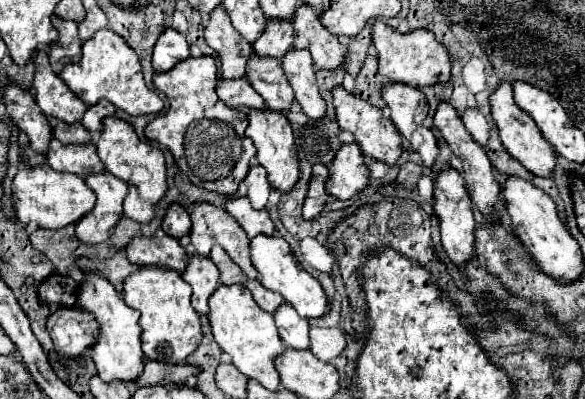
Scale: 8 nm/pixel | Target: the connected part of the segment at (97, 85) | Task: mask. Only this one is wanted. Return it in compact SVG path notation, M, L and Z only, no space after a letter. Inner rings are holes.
M99 30L99 34L95 34L91 40L87 40L83 44L81 62L65 66L61 72L61 78L75 92L75 96L87 104L95 104L101 98L105 98L99 104L89 106L89 110L83 116L83 126L93 134L99 134L103 130L103 118L113 116L117 108L125 110L131 116L161 114L161 110L163 110L163 100L157 96L157 92L149 90L145 86L139 56L113 30ZM111 104L115 104L117 108Z

